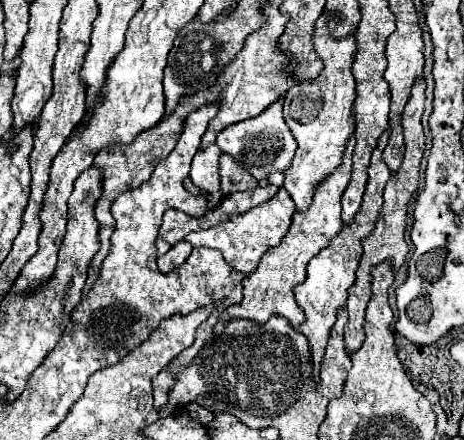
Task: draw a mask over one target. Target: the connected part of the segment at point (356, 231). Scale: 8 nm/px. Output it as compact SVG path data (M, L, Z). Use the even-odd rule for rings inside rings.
M386 131L380 137L378 147L372 151L372 161L370 161L370 175L368 175L368 183L366 183L366 191L364 191L364 203L362 209L358 211L354 223L350 223L350 227L344 227L326 249L322 249L310 263L308 263L308 277L304 283L300 283L294 289L296 295L296 303L298 307L304 311L306 321L302 325L298 325L296 329L308 339L310 343L310 351L312 351L312 367L314 367L314 381L320 383L320 361L326 349L326 341L328 341L328 333L332 329L332 325L336 323L336 315L338 309L342 309L346 305L346 297L348 297L348 287L356 281L356 267L362 255L362 239L368 237L374 231L374 225L378 221L378 213L382 209L382 193L384 187L390 179L390 171L386 167L386 163L382 163L382 151L388 143L388 135L390 131Z

